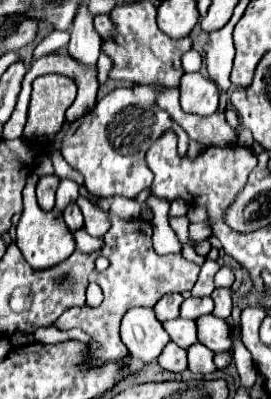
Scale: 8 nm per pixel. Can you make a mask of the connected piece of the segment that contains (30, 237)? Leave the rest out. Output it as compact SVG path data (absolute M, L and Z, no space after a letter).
M32 174L26 182L26 188L24 188L24 212L22 212L22 218L16 226L16 244L18 244L20 252L24 254L24 258L28 260L28 264L36 270L42 270L42 268L50 268L50 266L66 260L74 252L76 246L74 246L74 236L66 228L66 222L62 220L62 216L54 216L52 212L44 212L36 204L36 194L34 194L36 182L38 182L38 176Z

